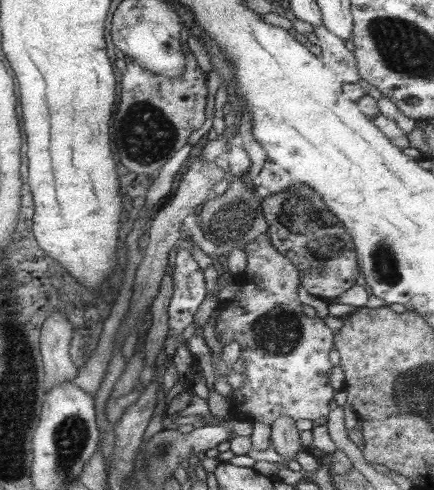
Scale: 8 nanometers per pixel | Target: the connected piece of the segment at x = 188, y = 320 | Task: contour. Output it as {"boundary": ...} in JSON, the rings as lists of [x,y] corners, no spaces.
{"boundary":[[[177,246],[172,274],[174,295],[169,307],[170,336],[179,336],[193,322],[199,306],[207,298],[209,290],[203,270],[187,248]]]}

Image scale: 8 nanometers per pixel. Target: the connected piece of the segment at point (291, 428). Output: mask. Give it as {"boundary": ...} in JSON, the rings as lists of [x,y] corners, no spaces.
{"boundary":[[[284,414],[274,422],[272,425],[272,445],[281,457],[285,457],[289,461],[295,459],[296,454],[305,449],[293,417]]]}

